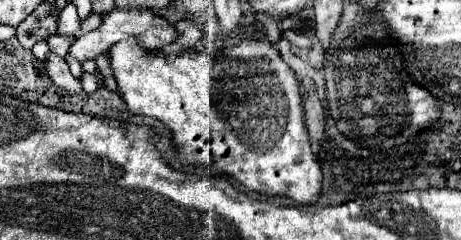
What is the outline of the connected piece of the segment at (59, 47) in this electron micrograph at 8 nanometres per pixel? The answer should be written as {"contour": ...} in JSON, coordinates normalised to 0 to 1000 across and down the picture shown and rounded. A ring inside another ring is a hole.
{"contour":[[[111,150],[102,183],[106,183],[111,217],[119,217],[124,233],[141,233],[145,208],[150,208],[150,192],[154,192],[154,167],[141,158],[141,150]]]}

